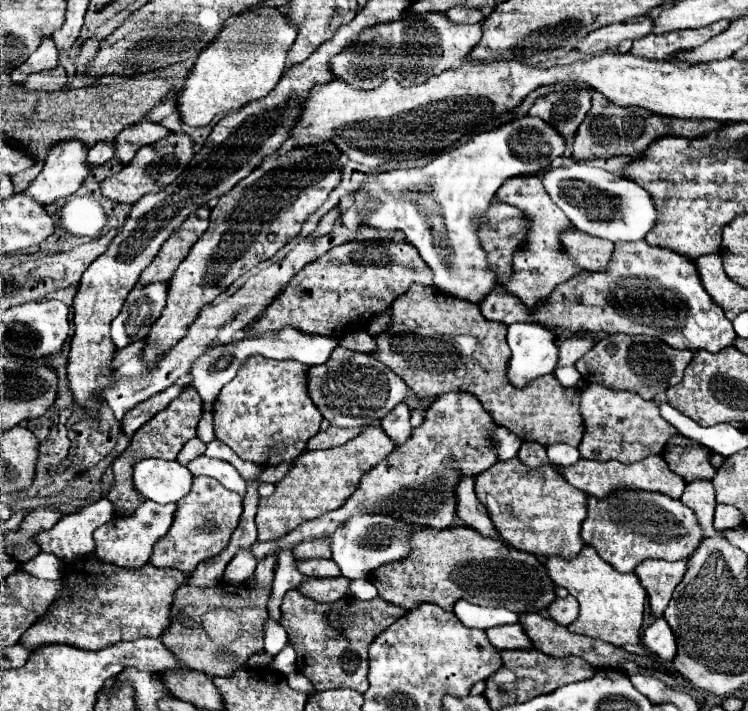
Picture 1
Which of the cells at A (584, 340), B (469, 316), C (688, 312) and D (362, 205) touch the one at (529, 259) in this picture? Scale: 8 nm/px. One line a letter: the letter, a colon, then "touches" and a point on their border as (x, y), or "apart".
A: apart
B: apart
C: touches (544, 301)
D: touches (511, 177)

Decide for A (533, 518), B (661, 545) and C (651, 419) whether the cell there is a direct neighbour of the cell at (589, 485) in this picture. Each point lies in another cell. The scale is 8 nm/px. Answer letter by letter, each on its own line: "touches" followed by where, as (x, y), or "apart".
A: touches (571, 484)
B: touches (635, 490)
C: touches (620, 461)

